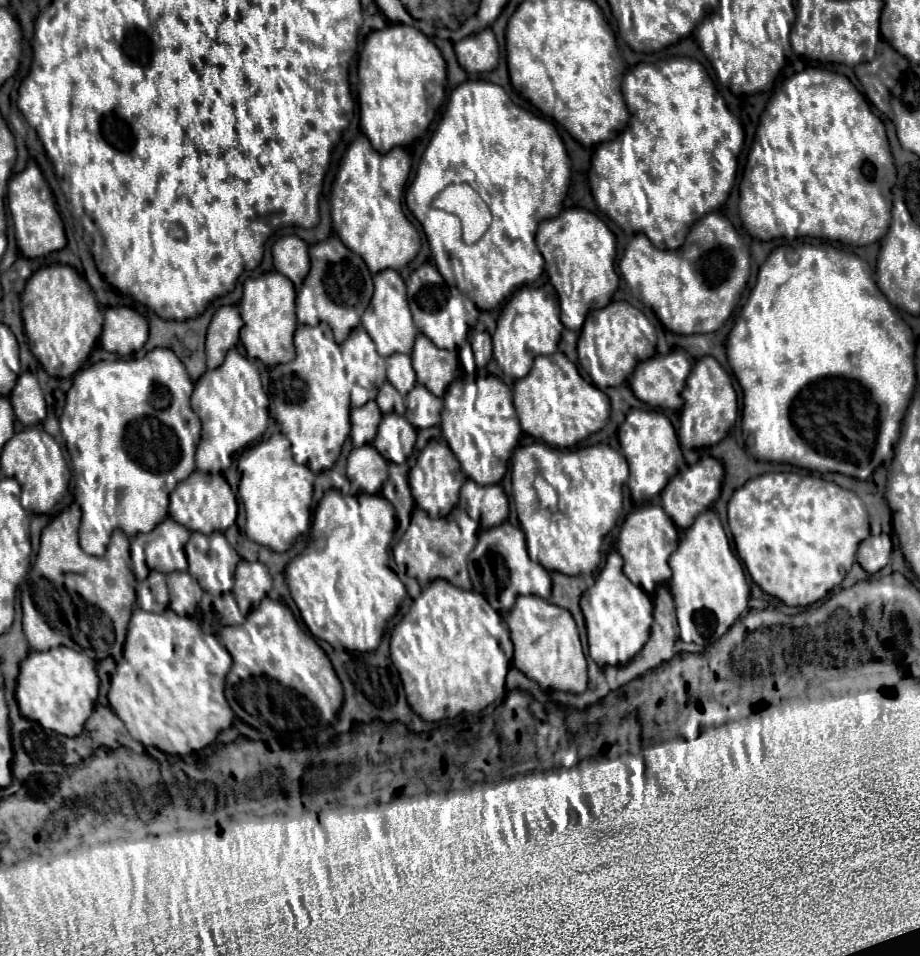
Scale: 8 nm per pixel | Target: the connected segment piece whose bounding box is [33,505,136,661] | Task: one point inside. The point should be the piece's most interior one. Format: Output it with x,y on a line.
107,582

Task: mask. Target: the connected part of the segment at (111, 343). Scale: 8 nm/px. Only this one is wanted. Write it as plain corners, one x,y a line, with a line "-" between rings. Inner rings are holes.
108,307
100,345
122,357
140,351
148,339
148,321
130,307

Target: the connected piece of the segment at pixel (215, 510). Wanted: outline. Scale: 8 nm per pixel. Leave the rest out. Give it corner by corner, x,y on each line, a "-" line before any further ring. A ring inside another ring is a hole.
194,471
188,479
180,481
172,491
168,513
176,523
184,525
186,529
210,535
214,531
226,531
230,525
234,525
236,509
238,509
236,495
232,493
230,485
220,473
212,475
212,473

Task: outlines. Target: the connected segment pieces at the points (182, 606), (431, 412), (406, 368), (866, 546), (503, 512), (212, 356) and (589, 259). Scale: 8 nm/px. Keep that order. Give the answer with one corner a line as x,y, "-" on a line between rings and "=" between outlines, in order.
168,573
168,589
170,589
170,609
180,617
192,617
196,605
202,597
202,589
198,581
190,573
=
416,385
406,395
406,419
416,429
426,429
426,427
438,425
442,407
444,407
442,399
432,395
424,385
=
390,355
386,359
386,375
388,381
402,393
406,395
414,385
416,385
416,373
412,371
412,361
410,355
=
870,535
868,539
862,541
862,545
856,553
856,559
862,565
862,569
872,575
872,573
876,573
888,565
890,555
892,555
890,537
888,535
878,535
878,537
=
466,481
460,491
458,507
482,527
494,527
508,519
508,497
500,485
480,487
474,481
=
220,307
214,317
212,323
208,327
208,335
206,335
206,361
208,361
208,369
216,369
224,363
226,353
238,343
238,333
242,327
242,319
240,319
240,311
238,307
=
566,209
554,219
540,223
536,245
546,261
550,283
560,299
560,319
566,329
580,331
588,311
606,307
618,287
618,273
614,267
616,239
606,223
586,209

